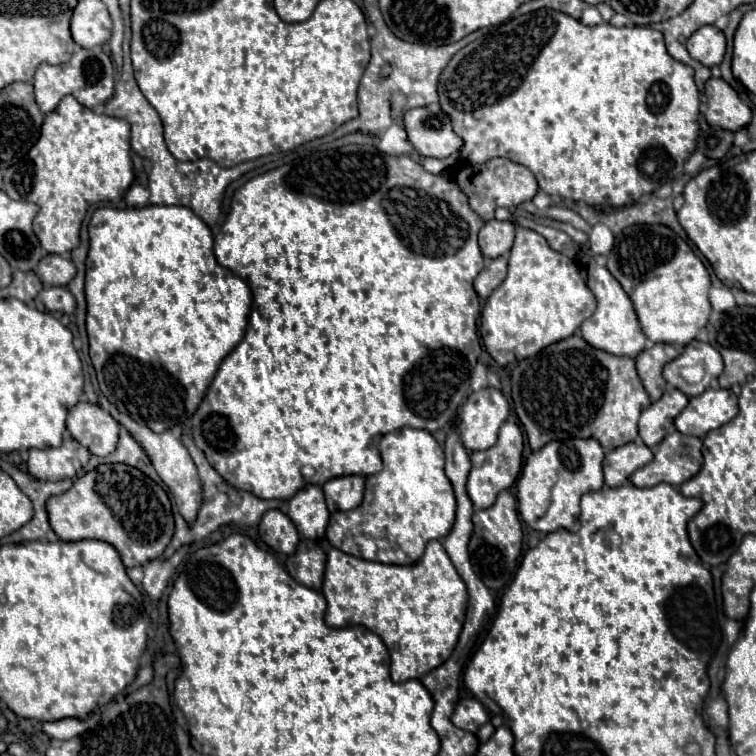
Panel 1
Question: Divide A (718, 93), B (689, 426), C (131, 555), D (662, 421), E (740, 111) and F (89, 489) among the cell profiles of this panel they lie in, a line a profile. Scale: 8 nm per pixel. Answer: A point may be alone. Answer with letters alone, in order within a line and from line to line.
A E
B
C F
D

